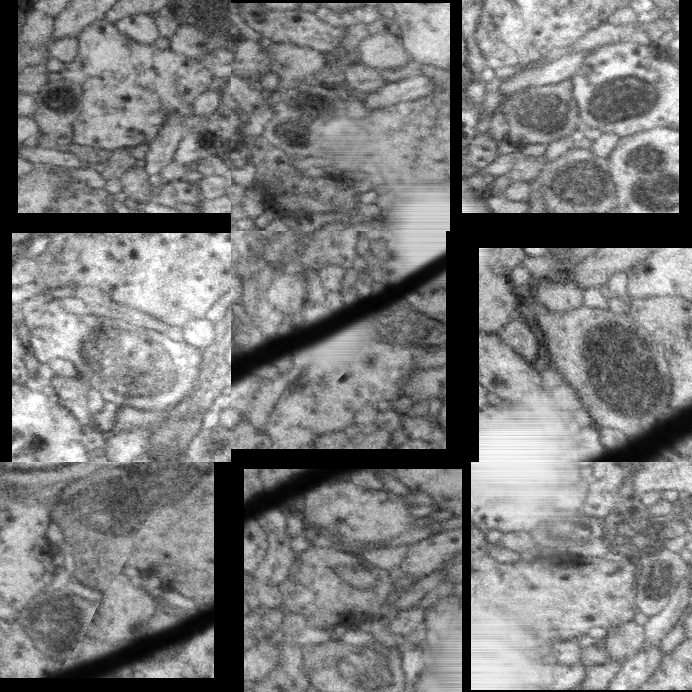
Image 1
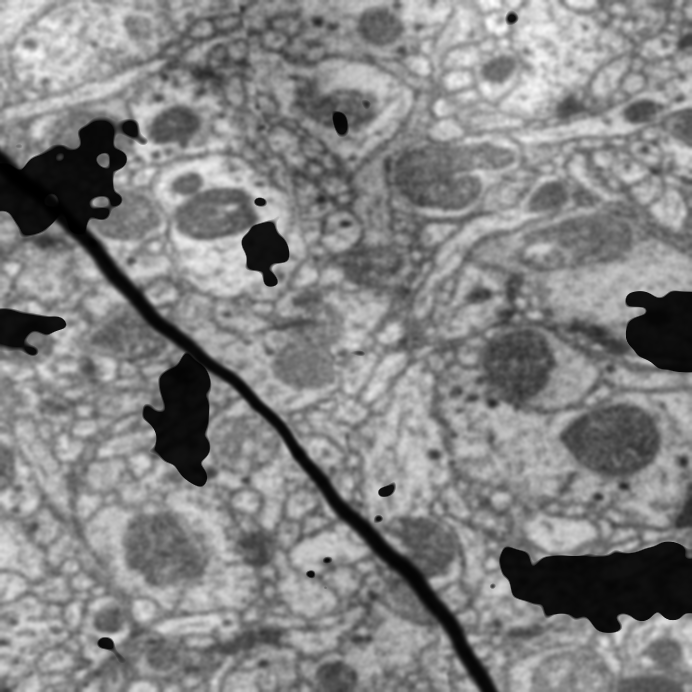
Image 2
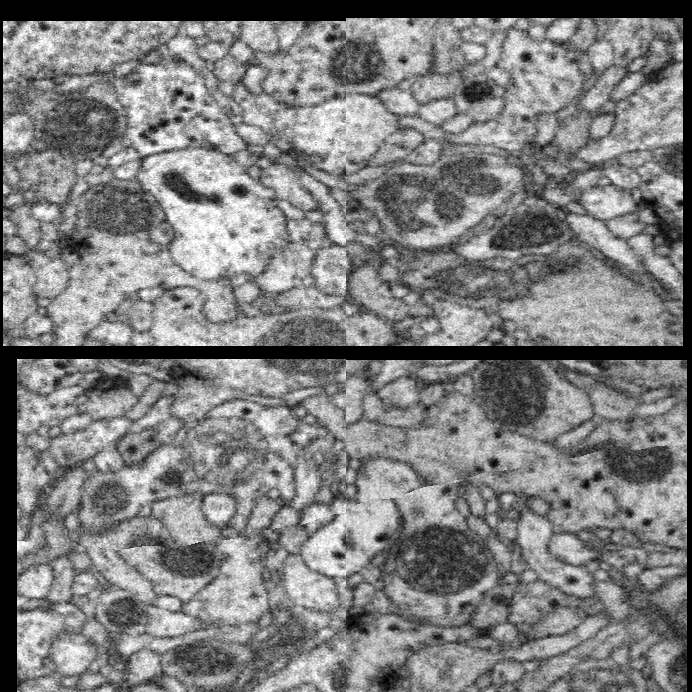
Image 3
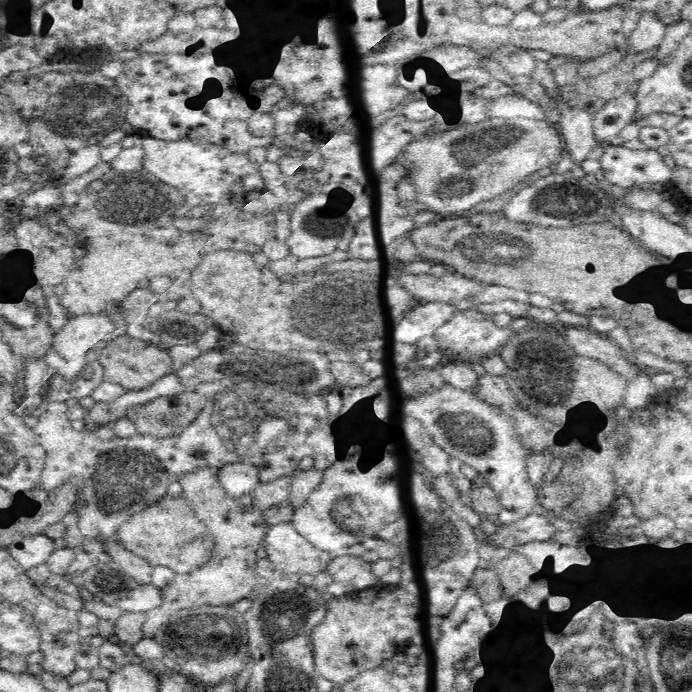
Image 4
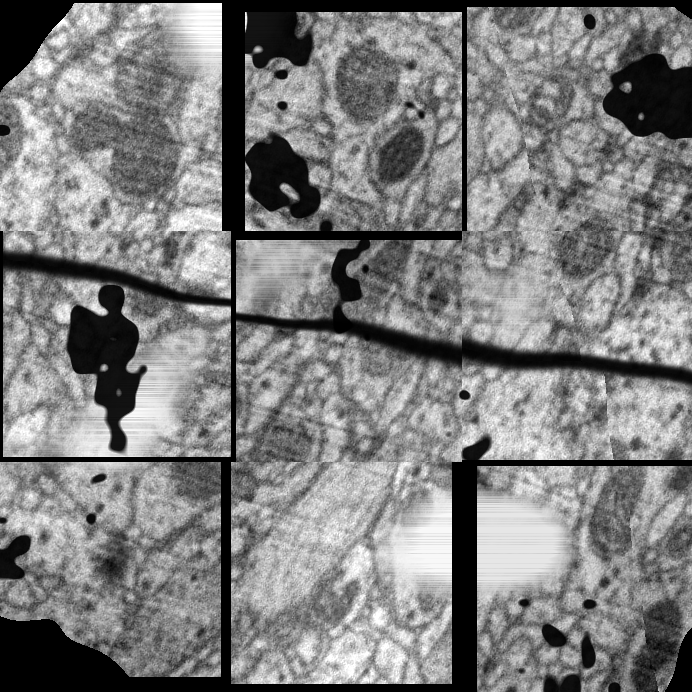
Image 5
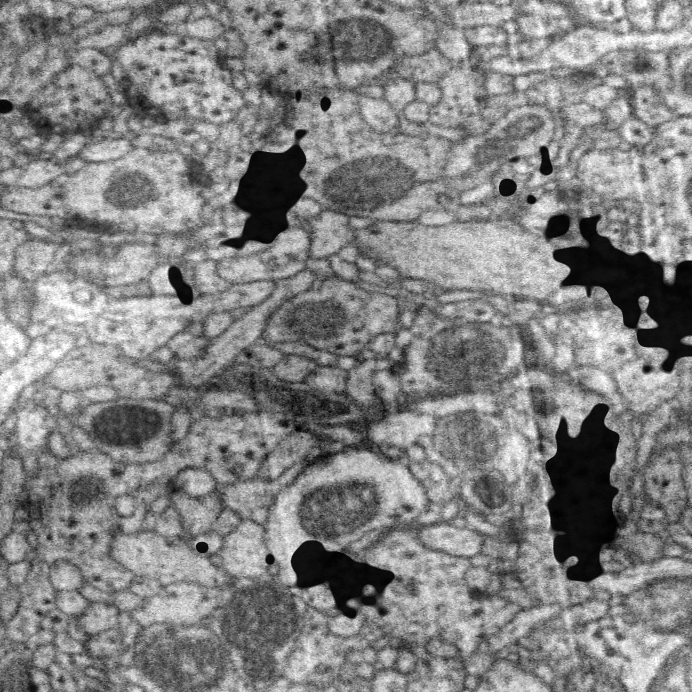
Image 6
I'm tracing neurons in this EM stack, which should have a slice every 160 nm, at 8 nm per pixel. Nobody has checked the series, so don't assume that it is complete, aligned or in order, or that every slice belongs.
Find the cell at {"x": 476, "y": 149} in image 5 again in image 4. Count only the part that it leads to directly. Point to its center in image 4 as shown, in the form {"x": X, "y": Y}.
{"x": 134, "y": 364}

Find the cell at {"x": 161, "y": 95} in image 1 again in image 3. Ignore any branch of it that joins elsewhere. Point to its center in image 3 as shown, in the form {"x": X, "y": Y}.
{"x": 546, "y": 79}

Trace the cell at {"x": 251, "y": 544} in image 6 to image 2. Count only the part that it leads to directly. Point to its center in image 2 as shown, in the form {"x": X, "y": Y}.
{"x": 310, "y": 597}

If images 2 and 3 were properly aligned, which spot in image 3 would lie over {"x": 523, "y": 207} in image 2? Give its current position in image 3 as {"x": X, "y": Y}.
{"x": 507, "y": 238}

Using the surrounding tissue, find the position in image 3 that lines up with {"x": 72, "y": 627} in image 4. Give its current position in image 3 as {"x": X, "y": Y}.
{"x": 81, "y": 651}

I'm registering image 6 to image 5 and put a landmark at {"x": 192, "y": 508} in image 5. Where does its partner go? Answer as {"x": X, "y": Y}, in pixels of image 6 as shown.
{"x": 574, "y": 382}

